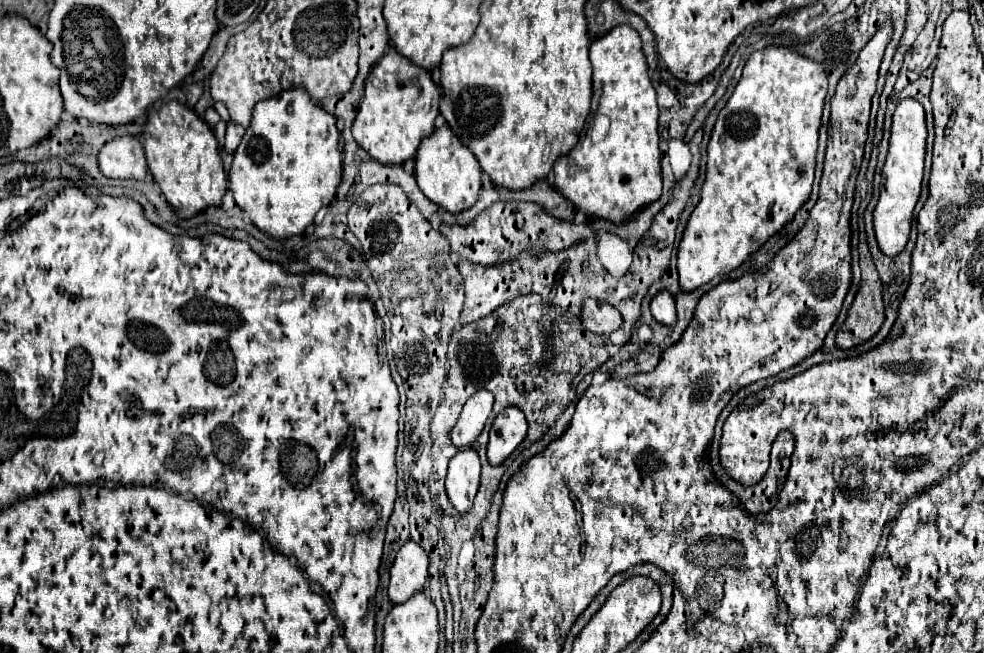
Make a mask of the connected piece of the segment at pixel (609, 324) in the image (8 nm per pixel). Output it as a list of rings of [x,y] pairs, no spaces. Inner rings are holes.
[[[586,298],[582,302],[580,322],[582,322],[584,330],[600,334],[600,336],[608,336],[622,324],[622,316],[608,302],[602,302],[596,298]]]

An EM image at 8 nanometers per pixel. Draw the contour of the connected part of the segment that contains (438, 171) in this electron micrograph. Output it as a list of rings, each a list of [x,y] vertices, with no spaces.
[[[440,126],[436,128],[430,136],[426,136],[416,152],[416,180],[420,190],[440,208],[458,214],[466,208],[470,208],[476,198],[478,190],[482,188],[482,168],[478,166],[478,160],[474,154],[462,146],[462,142],[454,136],[450,126]]]

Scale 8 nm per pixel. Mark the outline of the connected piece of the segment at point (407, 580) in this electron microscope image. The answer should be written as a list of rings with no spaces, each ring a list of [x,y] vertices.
[[[408,540],[396,554],[390,568],[388,596],[392,604],[404,604],[412,594],[420,592],[428,578],[428,556],[412,540]]]

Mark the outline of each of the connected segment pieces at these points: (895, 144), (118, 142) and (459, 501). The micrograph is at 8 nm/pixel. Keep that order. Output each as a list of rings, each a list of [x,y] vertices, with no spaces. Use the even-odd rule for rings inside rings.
[[[902,100],[894,112],[892,128],[890,128],[890,148],[886,156],[886,164],[882,168],[882,192],[880,200],[874,208],[872,226],[876,234],[876,242],[886,256],[896,256],[908,242],[912,210],[920,196],[922,170],[924,170],[924,154],[926,154],[926,118],[924,108],[916,100]]]
[[[120,136],[106,142],[98,154],[98,166],[108,178],[144,180],[148,174],[144,150],[136,136]]]
[[[472,448],[460,450],[448,464],[446,494],[458,512],[468,512],[478,492],[480,460]]]

